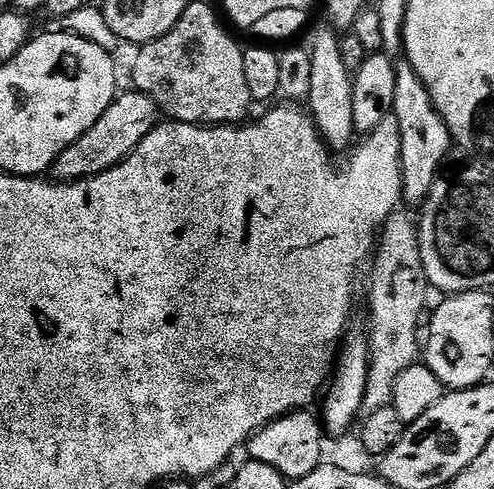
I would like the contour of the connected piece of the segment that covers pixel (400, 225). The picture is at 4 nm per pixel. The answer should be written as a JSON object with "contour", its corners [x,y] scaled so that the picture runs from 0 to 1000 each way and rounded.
{"contour":[[[798,436],[779,450],[763,489],[753,528],[755,569],[747,575],[747,757],[743,800],[735,804],[731,853],[759,849],[767,832],[796,826],[800,779],[824,751],[846,744],[856,722],[854,691],[844,691],[844,671],[854,671],[852,638],[872,601],[872,585],[856,554],[856,521],[844,487],[846,454],[828,436]]]}

